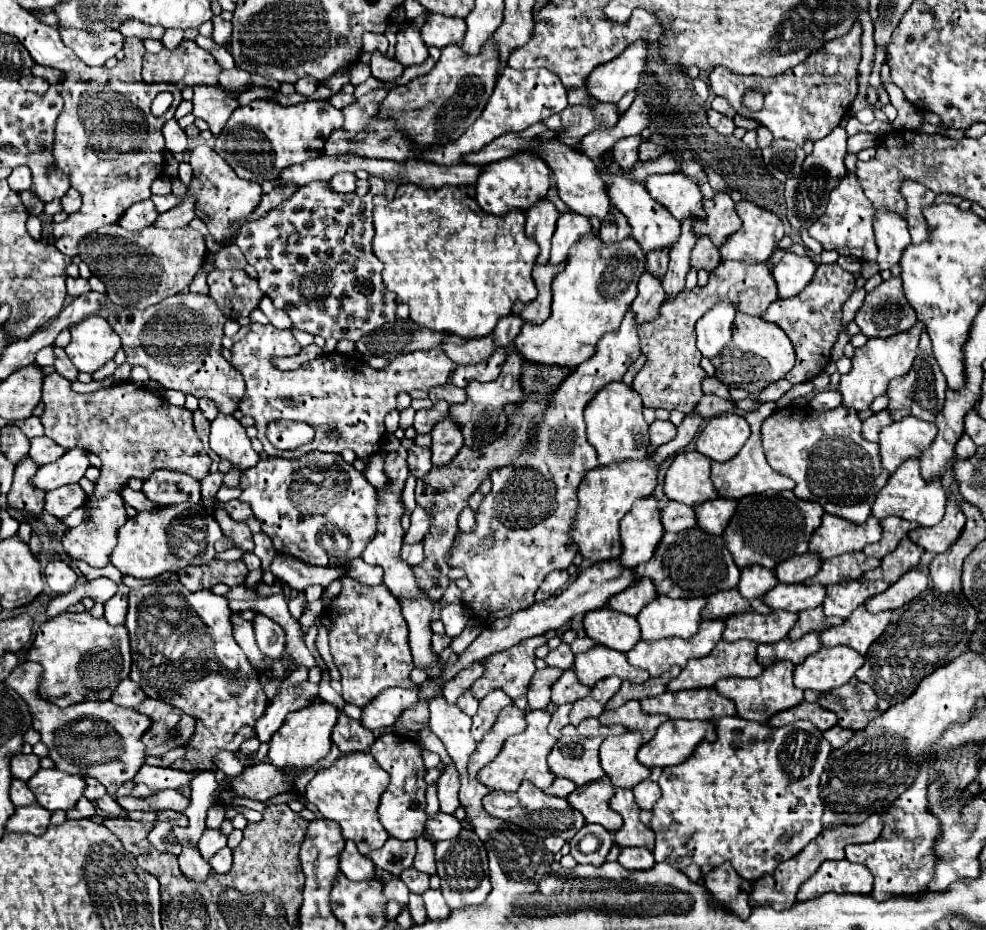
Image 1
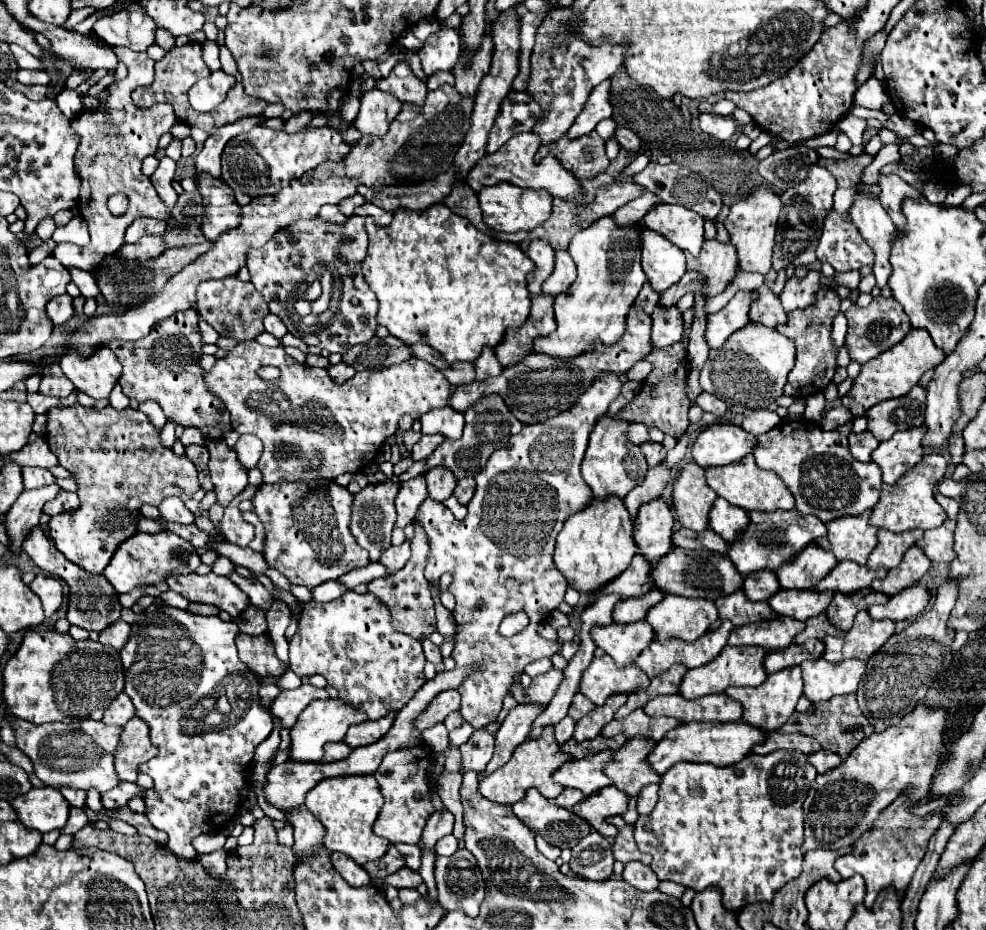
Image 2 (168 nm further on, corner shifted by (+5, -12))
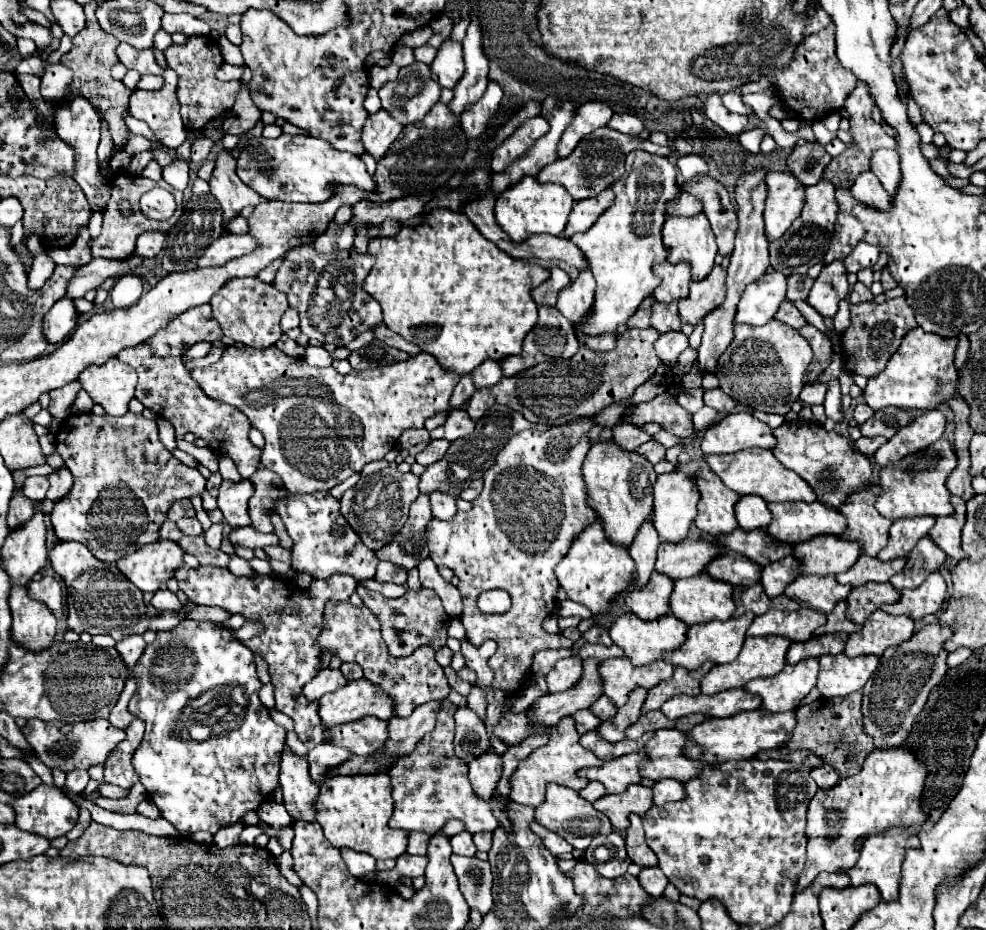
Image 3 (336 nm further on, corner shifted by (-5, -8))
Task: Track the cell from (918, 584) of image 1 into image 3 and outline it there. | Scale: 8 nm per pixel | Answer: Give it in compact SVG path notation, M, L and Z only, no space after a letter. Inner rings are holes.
M932 573L920 587L902 589L900 601L882 605L880 609L890 615L908 615L910 619L922 619L936 613L946 599L946 583L940 573Z

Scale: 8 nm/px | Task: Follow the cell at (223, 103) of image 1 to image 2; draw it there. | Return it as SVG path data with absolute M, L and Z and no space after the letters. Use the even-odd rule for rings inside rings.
M258 115L258 117L242 117L236 123L216 127L216 131L206 139L204 149L194 159L196 173L210 173L210 177L220 177L220 171L222 171L220 155L222 155L226 143L232 137L240 135L240 133L248 133L252 127L260 125L262 121L264 121L262 115Z

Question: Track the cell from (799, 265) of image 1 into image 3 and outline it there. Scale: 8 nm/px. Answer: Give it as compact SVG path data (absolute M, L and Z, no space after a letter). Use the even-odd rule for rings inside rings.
M832 261L822 267L818 279L814 281L806 303L812 305L822 317L834 317L838 303L848 295L848 279L842 261Z

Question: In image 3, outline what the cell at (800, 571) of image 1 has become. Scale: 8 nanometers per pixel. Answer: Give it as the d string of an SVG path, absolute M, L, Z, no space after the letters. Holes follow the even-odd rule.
M834 535L814 537L804 545L796 545L792 555L798 559L798 575L834 575L848 571L860 557L860 545L840 541Z

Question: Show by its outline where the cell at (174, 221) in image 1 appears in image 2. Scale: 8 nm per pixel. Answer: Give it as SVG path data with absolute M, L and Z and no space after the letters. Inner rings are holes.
M146 235L142 237L142 241L134 243L134 245L122 245L122 249L118 249L118 253L114 253L114 257L126 257L128 259L154 259L162 253L164 247L164 237L156 237L156 235Z

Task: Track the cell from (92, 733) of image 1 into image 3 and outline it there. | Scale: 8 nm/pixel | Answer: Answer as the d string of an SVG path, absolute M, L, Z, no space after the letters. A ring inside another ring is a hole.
M28 719L22 727L22 733L38 759L50 769L60 769L64 773L72 769L90 769L94 765L106 765L110 753L116 749L120 741L124 741L126 731L110 725L108 719L94 719L82 723L62 723L62 721L40 721Z

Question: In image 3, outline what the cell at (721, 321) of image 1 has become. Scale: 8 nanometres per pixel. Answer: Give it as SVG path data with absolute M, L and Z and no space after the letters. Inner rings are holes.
M782 273L764 275L752 285L746 287L742 293L742 299L738 303L734 325L764 325L768 323L776 309L780 307L780 301L786 297L786 277Z

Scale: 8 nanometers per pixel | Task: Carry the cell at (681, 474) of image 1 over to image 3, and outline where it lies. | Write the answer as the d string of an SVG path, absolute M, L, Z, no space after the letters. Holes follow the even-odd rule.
M702 467L696 473L696 487L700 491L696 527L710 535L730 533L738 527L734 517L734 505L740 499L738 493L728 489L712 469Z

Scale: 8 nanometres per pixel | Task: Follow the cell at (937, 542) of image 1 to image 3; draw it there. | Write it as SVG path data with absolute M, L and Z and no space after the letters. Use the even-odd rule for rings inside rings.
M952 497L950 501L952 501L956 513L948 515L948 517L938 517L936 525L928 531L928 535L948 557L964 559L966 553L962 549L960 535L962 535L964 523L966 523L966 501L960 497Z

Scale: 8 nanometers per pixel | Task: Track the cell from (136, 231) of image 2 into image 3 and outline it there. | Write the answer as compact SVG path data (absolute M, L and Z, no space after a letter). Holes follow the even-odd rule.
M144 231L138 237L136 253L140 253L142 257L156 257L156 255L162 253L164 241L166 241L166 233L164 231Z

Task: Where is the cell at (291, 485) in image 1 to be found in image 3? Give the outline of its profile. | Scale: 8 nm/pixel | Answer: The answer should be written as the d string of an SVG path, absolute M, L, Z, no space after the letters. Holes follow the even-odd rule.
M330 491L316 493L290 493L274 501L274 511L282 517L288 535L294 545L292 553L292 569L298 573L308 573L314 579L328 579L334 573L352 575L356 581L370 579L376 573L378 557L370 551L354 529L348 525L344 515L340 513L340 499L332 497Z

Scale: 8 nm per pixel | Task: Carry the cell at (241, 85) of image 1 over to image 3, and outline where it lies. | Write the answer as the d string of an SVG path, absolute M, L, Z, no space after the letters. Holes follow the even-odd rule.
M224 63L224 65L218 69L216 77L218 77L220 81L240 81L240 77L242 77L242 67Z

